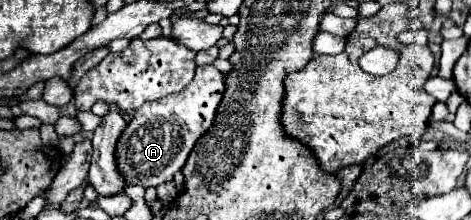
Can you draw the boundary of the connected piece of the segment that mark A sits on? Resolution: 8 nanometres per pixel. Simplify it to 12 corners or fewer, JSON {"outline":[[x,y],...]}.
{"outline":[[197,66],[177,94],[143,104],[117,142],[127,184],[173,180],[225,92]]}

